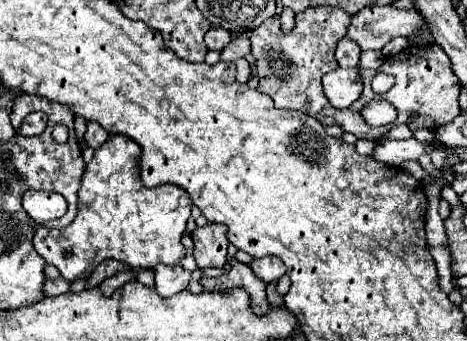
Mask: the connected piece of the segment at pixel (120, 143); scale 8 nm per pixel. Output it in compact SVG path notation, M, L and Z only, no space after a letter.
M110 136L96 152L94 158L86 164L82 186L78 190L78 214L76 218L62 230L52 230L46 226L36 228L34 232L34 248L36 252L46 260L46 264L54 264L60 272L60 276L68 282L74 282L78 278L88 278L92 270L102 260L118 260L132 270L154 270L156 264L176 266L184 258L184 246L180 244L180 238L186 230L186 220L190 218L192 200L190 196L180 190L174 184L162 184L158 188L146 188L140 182L140 170L138 170L138 156L140 146L132 142L128 136Z

